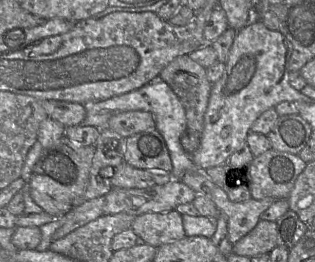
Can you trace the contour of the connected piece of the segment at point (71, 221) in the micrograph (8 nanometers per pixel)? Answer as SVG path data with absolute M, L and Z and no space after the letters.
M105 196L84 201L74 206L63 216L63 224L53 235L53 241L61 239L72 231L96 220L103 215Z

